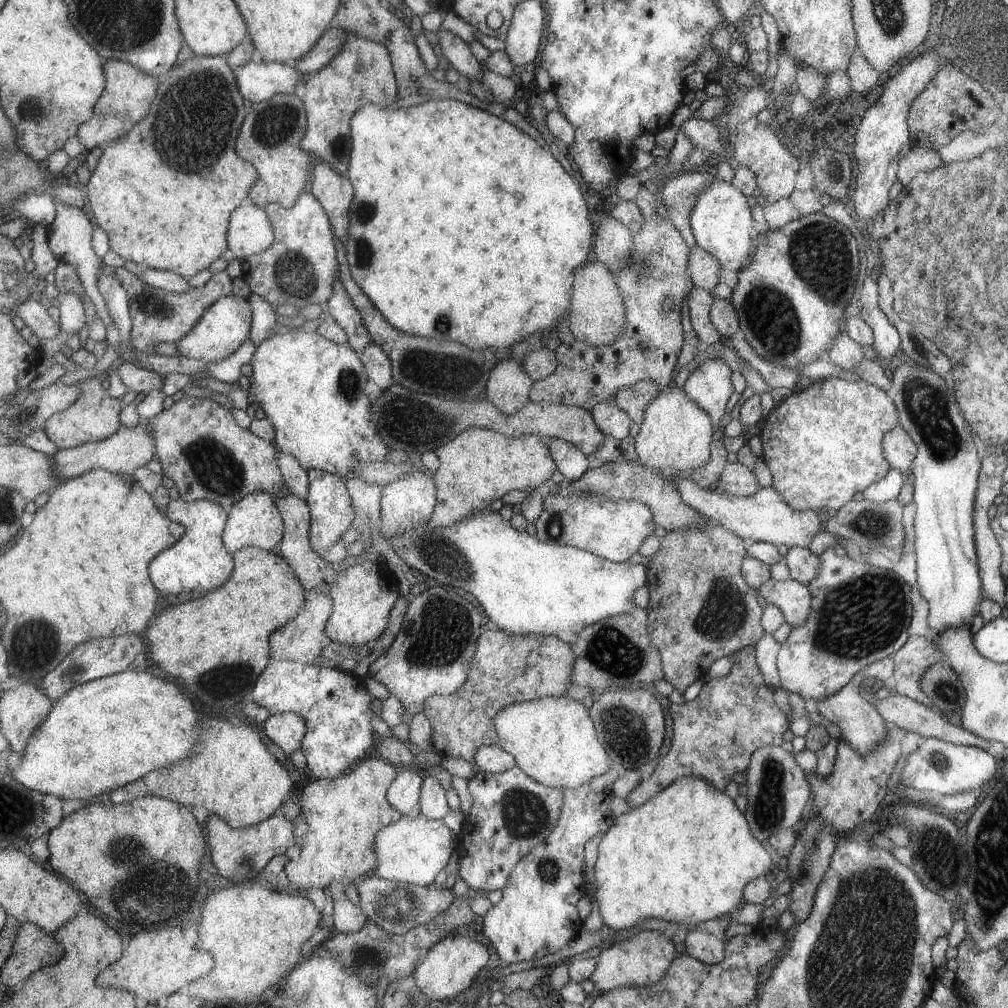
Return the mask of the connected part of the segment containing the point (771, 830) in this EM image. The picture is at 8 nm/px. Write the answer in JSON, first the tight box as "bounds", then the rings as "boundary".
{"bounds":[745,745,811,842],"boundary":[[[766,745],[757,748],[757,751],[752,753],[748,772],[745,774],[747,774],[745,820],[747,820],[751,835],[756,840],[762,842],[785,828],[799,825],[801,810],[809,798],[811,784],[807,774],[793,759],[792,753],[785,752],[780,746]]]}

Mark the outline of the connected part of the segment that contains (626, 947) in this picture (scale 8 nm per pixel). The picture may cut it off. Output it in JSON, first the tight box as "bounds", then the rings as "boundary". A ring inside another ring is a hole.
{"bounds":[589,930,675,993],"boundary":[[[641,930],[631,938],[625,938],[619,944],[613,942],[608,948],[601,949],[589,981],[599,993],[613,991],[618,987],[656,984],[657,980],[664,979],[665,972],[668,971],[669,964],[675,956],[675,948],[665,935],[664,932],[657,930]]]}

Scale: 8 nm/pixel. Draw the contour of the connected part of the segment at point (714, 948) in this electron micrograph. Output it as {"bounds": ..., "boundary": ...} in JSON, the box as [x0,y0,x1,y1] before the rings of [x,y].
{"bounds":[685,929,723,964],"boundary":[[[698,929],[690,930],[685,936],[685,953],[704,964],[717,964],[723,958],[723,940]]]}

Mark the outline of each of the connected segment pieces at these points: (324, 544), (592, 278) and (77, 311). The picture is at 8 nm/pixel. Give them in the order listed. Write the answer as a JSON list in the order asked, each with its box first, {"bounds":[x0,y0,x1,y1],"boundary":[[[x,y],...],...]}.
[{"bounds":[307,470,356,558],"boundary":[[[309,470],[308,476],[310,478],[310,490],[307,502],[312,513],[310,536],[313,549],[324,558],[328,549],[332,548],[333,544],[340,542],[341,536],[353,527],[356,520],[356,509],[348,490],[348,483],[343,478],[321,470]]]},{"bounds":[566,261,625,345],"boundary":[[[596,261],[577,271],[576,279],[573,280],[573,308],[570,308],[566,319],[569,320],[569,331],[573,337],[589,345],[601,345],[606,341],[611,343],[622,332],[625,323],[624,304],[616,288],[615,278],[607,266]]]},{"bounds":[60,292,87,335],"boundary":[[[65,292],[60,294],[60,326],[62,331],[78,335],[81,328],[87,325],[87,306],[81,294]]]}]

